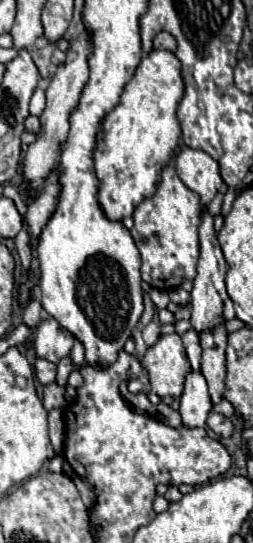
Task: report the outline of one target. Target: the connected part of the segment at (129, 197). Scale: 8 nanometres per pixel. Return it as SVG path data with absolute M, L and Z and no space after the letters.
M152 49L150 53L146 53L142 57L134 77L124 87L120 105L114 107L102 123L102 129L98 133L98 145L94 151L94 167L96 167L96 177L100 179L98 199L100 199L100 205L108 219L120 221L124 217L130 217L134 213L136 205L144 197L150 197L156 191L162 165L166 165L172 159L174 147L178 147L182 131L180 131L180 123L176 117L176 109L184 95L184 79L182 79L180 71L182 71L180 59L172 51Z

